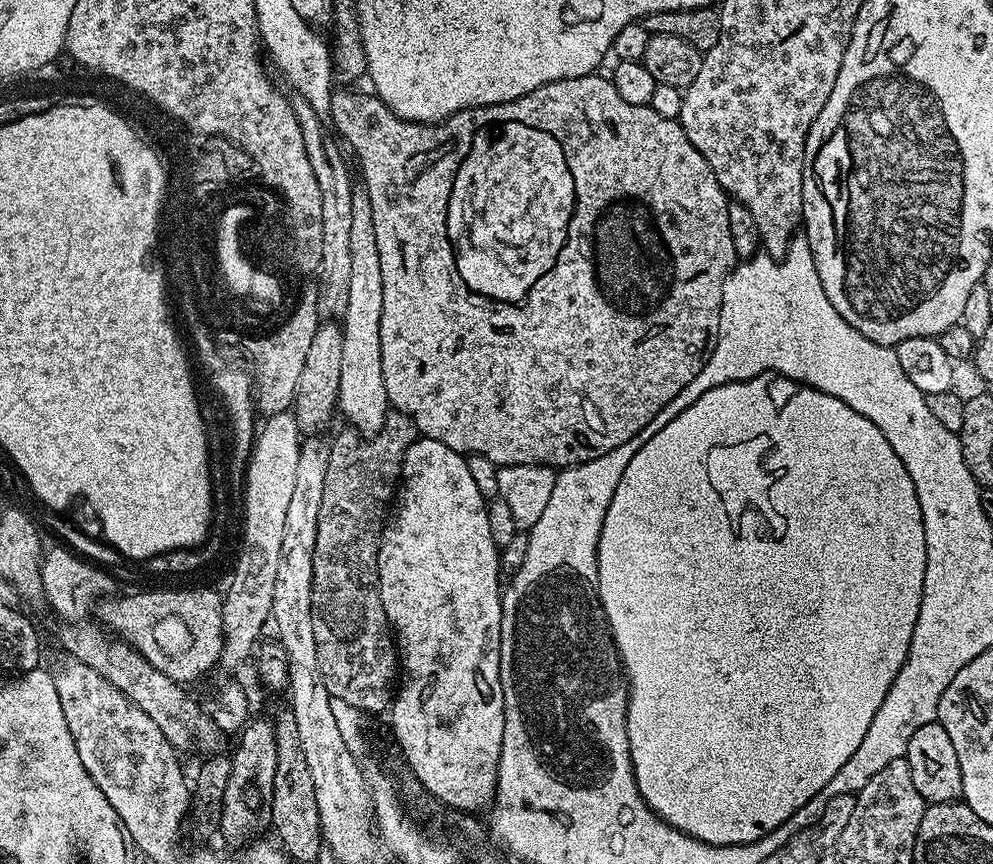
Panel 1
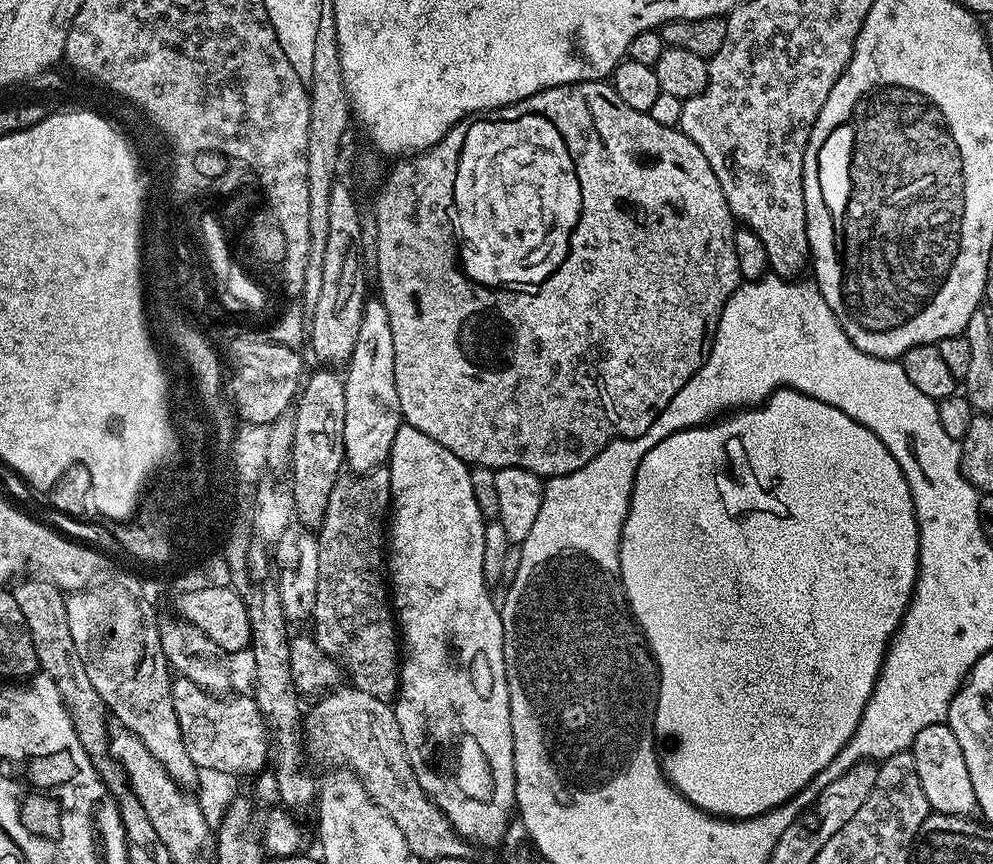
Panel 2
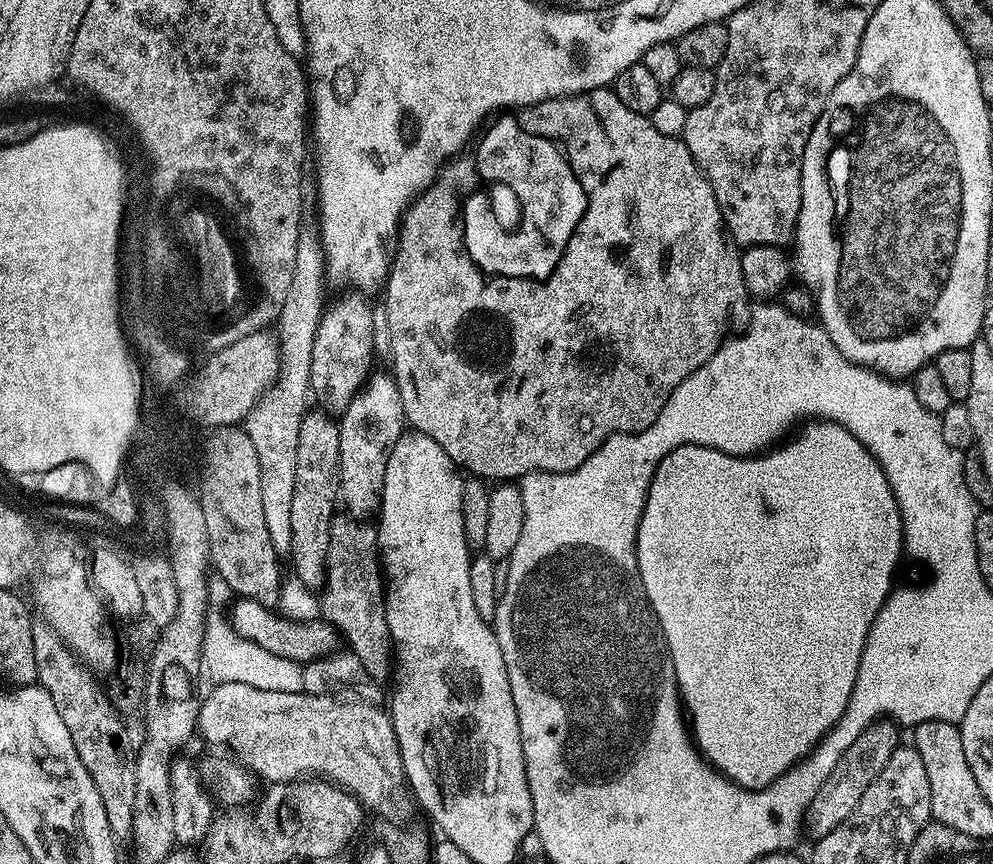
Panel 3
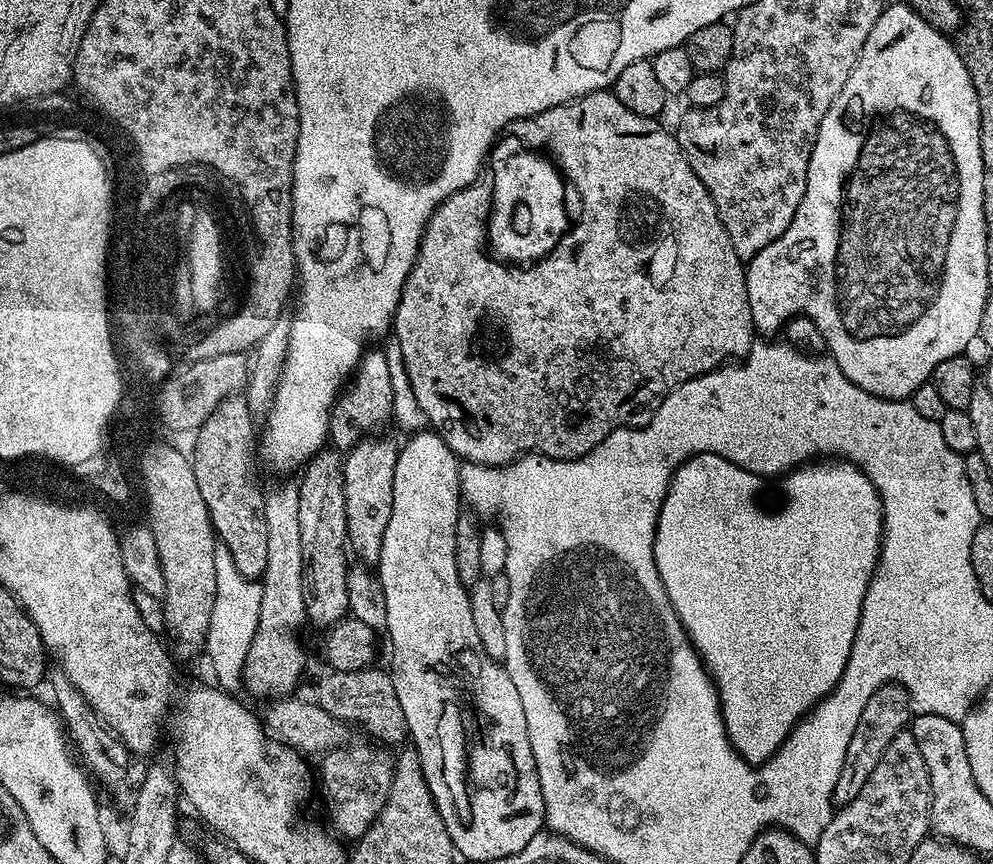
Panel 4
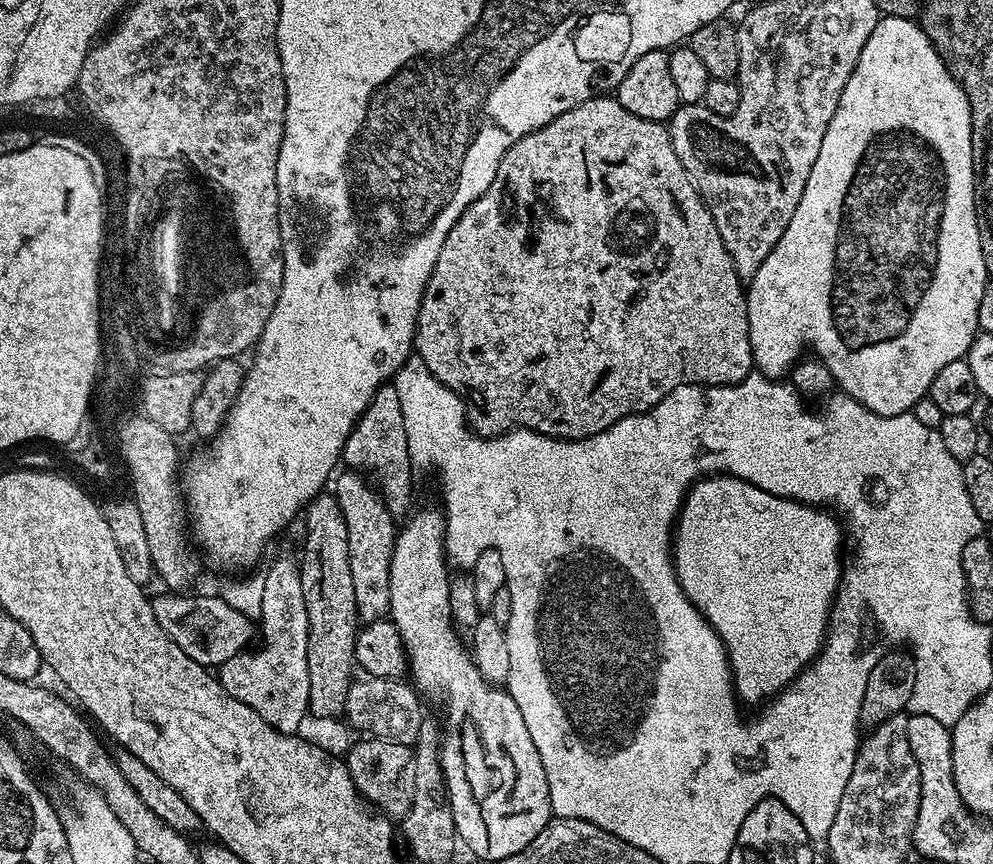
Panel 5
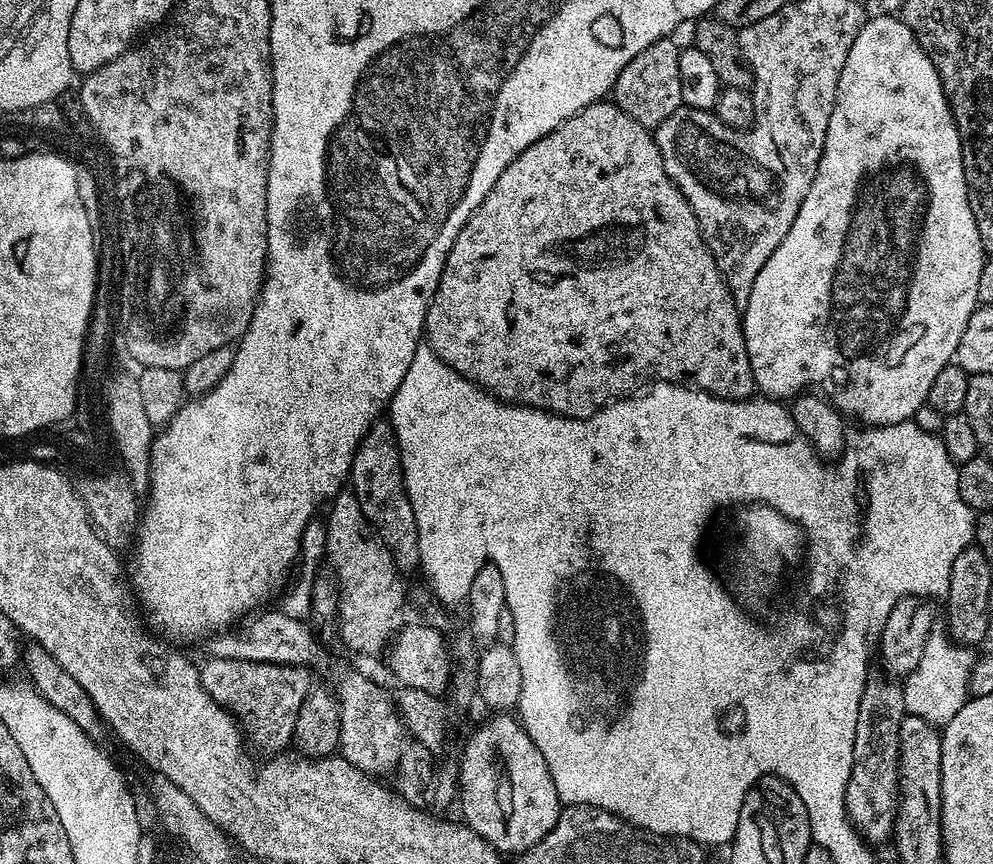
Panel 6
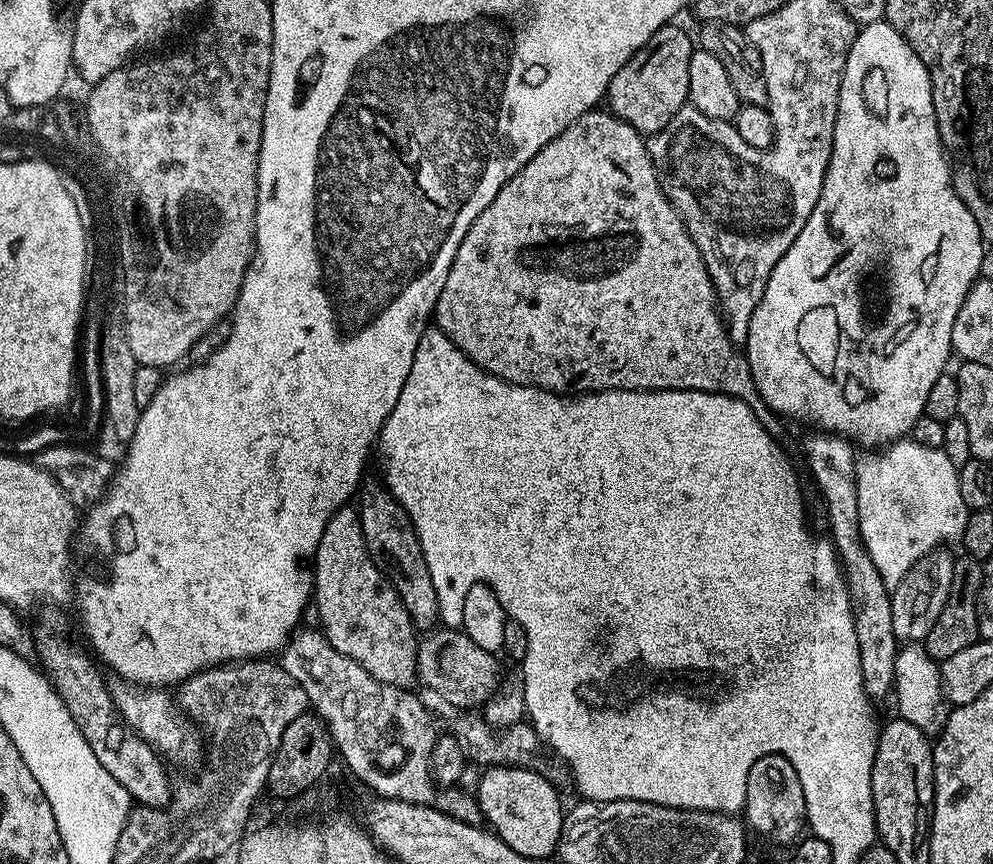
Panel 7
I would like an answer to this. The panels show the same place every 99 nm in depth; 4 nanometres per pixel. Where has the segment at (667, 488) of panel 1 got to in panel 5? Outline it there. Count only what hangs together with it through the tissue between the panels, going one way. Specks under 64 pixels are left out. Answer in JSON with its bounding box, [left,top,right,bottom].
[672,474,842,705]

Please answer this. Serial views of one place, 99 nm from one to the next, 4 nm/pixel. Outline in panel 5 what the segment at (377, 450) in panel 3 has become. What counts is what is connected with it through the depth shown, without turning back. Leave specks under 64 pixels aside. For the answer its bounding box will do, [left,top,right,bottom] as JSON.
[334,470,398,622]

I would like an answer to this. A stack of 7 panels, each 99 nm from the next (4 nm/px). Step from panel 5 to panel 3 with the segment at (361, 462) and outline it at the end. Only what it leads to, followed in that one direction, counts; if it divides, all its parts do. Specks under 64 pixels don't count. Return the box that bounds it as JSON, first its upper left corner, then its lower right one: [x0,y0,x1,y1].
[310,290,376,414]

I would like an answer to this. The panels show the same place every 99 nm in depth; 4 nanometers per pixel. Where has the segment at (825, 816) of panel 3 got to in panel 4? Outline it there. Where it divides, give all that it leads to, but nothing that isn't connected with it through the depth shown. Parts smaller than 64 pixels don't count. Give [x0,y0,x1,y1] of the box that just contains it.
[833,683,914,805]

